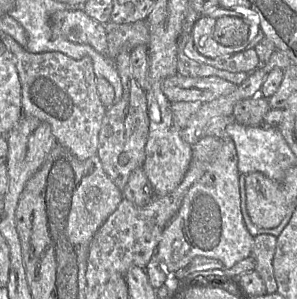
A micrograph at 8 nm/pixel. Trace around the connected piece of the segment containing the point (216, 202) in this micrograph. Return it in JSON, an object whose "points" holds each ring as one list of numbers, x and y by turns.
{"points":[[226,133,222,147,202,177,187,191,182,204,165,227,156,254,167,271,175,272,198,256,215,259,226,268,251,255,254,237,248,231,240,201,240,173,233,139]]}

